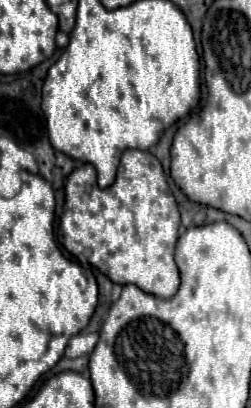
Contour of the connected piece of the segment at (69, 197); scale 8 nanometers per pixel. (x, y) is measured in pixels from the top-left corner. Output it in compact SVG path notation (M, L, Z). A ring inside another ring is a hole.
M126 149L118 167L118 177L108 189L98 187L92 165L82 165L68 177L58 241L72 257L78 259L80 265L100 269L110 281L118 285L136 285L150 295L170 299L180 287L180 275L174 263L174 247L180 235L180 223L180 211L168 187L168 179L160 161L150 151Z

